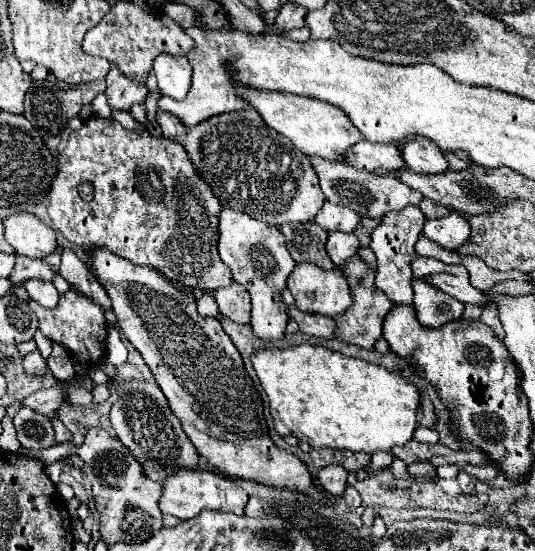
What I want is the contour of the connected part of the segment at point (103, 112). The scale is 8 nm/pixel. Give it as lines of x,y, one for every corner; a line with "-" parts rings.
99,94
99,96
93,100
93,110
95,110
95,114
97,114
99,118
103,118
103,120
113,120
111,108
109,108
107,102
105,102
105,94

